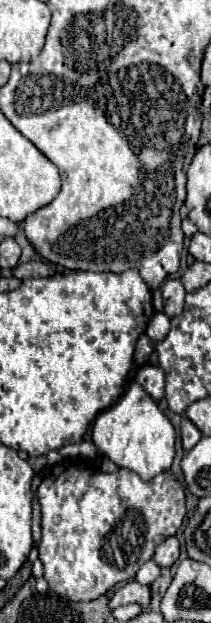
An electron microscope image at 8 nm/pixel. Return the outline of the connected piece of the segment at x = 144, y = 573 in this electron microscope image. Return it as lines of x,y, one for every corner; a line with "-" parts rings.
149,560
149,562
137,572
135,580
141,582
141,584
151,584
151,582
155,582
159,576
161,576
161,568
157,566
157,562

